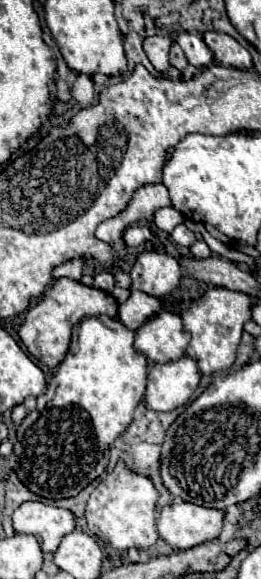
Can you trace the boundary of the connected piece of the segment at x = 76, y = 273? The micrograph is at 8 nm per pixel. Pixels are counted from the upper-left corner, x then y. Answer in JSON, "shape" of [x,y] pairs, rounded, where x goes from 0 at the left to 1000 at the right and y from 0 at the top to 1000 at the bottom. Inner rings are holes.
{"shape":[[[272,449],[272,453],[241,456],[241,459],[226,459],[226,466],[211,466],[203,477],[211,480],[257,477],[272,484],[303,484],[318,477],[318,456],[326,456],[326,449]]]}

